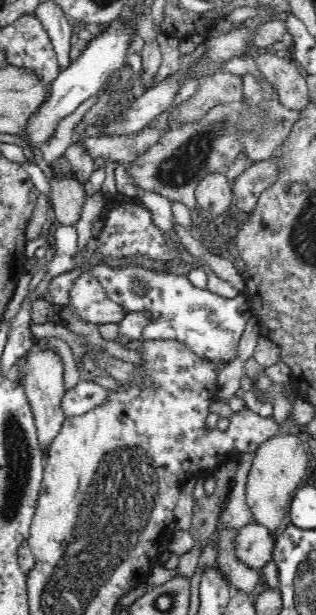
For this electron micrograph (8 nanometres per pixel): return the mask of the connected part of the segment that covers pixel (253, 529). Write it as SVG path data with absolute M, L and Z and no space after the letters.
M251 522L235 533L232 546L234 558L243 566L260 570L272 560L274 536L264 526Z

